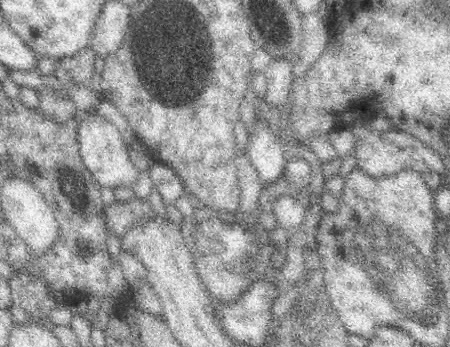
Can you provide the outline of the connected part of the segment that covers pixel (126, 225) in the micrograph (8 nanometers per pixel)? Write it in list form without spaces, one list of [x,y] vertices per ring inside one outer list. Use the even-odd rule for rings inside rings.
[[[136,197],[126,202],[114,200],[105,205],[102,216],[105,236],[121,239],[134,223],[151,217],[151,206],[146,199]]]

